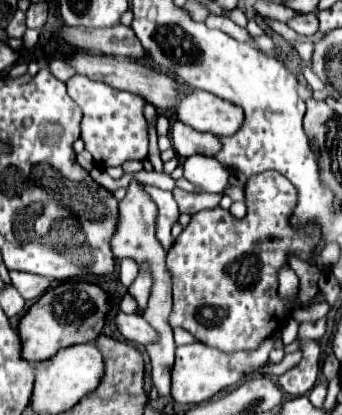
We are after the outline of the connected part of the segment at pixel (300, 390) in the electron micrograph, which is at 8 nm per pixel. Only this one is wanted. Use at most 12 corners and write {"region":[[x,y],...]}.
{"region":[[300,339],[300,363],[278,377],[292,397],[306,395],[320,373],[320,343]]}

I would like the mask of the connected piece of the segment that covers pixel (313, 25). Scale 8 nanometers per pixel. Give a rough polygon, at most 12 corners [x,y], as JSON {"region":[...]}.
{"region":[[316,13],[296,15],[286,25],[296,33],[314,35],[318,31]]}

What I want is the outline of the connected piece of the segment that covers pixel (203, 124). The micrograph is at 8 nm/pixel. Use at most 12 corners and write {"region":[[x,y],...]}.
{"region":[[200,89],[184,93],[178,121],[202,133],[230,135],[242,109]]}

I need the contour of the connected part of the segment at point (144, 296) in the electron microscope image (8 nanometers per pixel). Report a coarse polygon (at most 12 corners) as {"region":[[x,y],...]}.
{"region":[[140,265],[138,277],[130,285],[130,293],[136,297],[140,309],[146,309],[152,293],[150,265]]}

